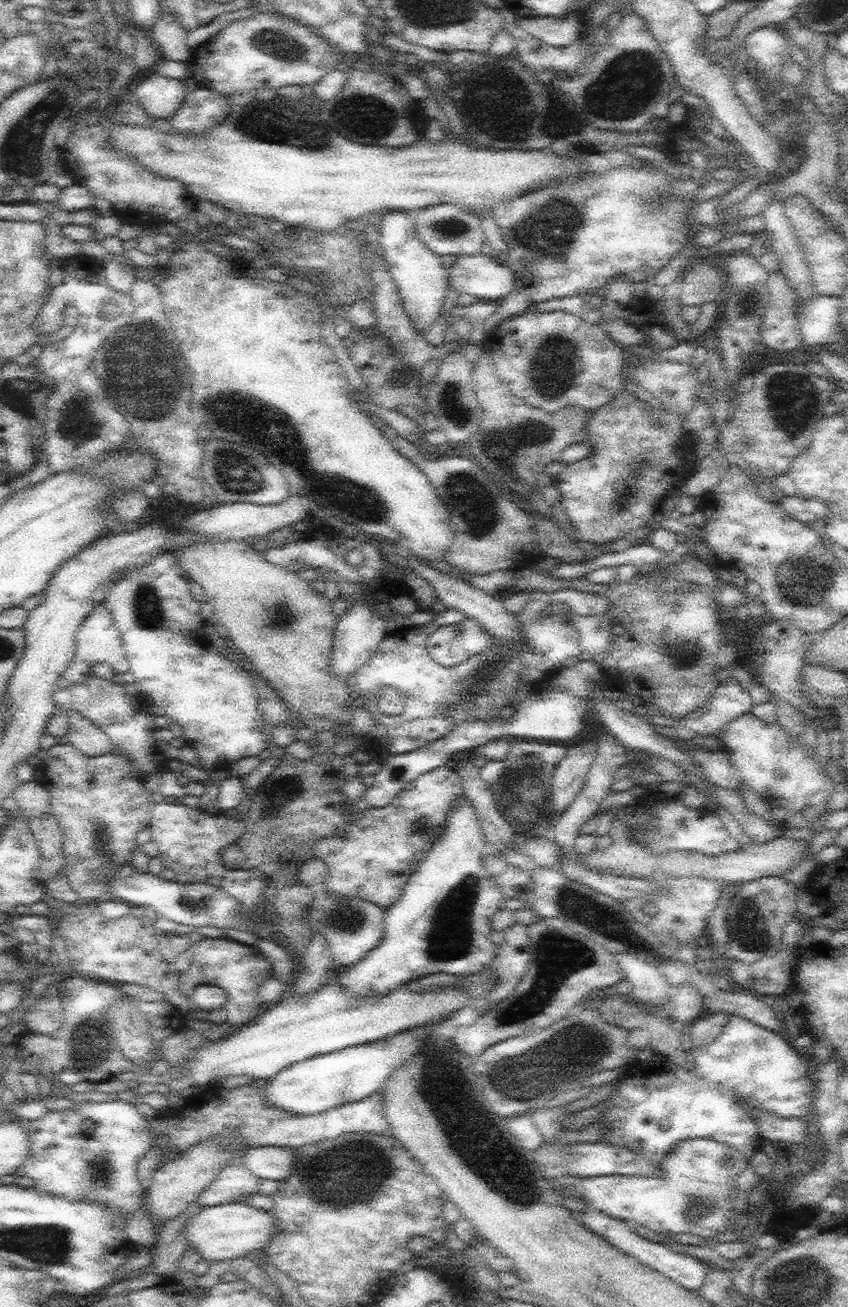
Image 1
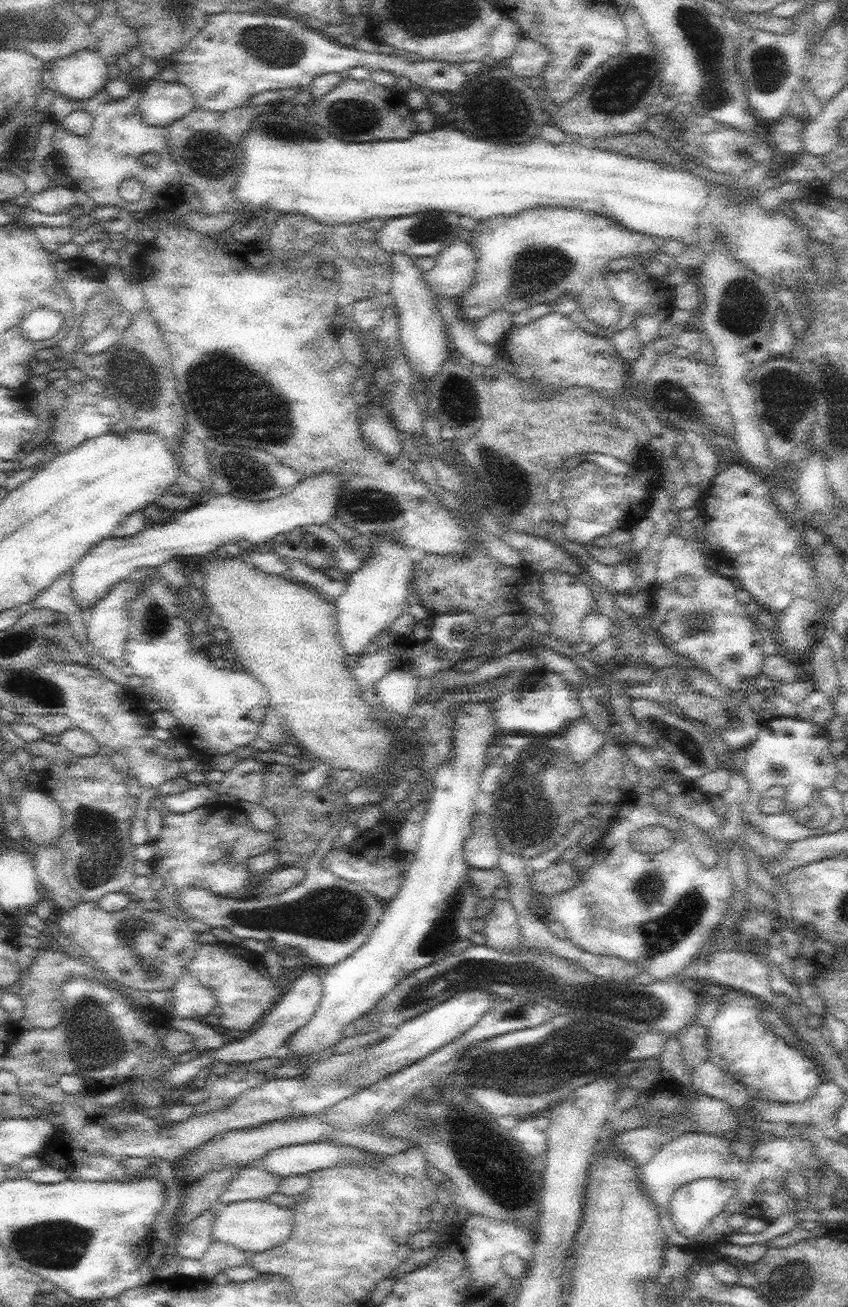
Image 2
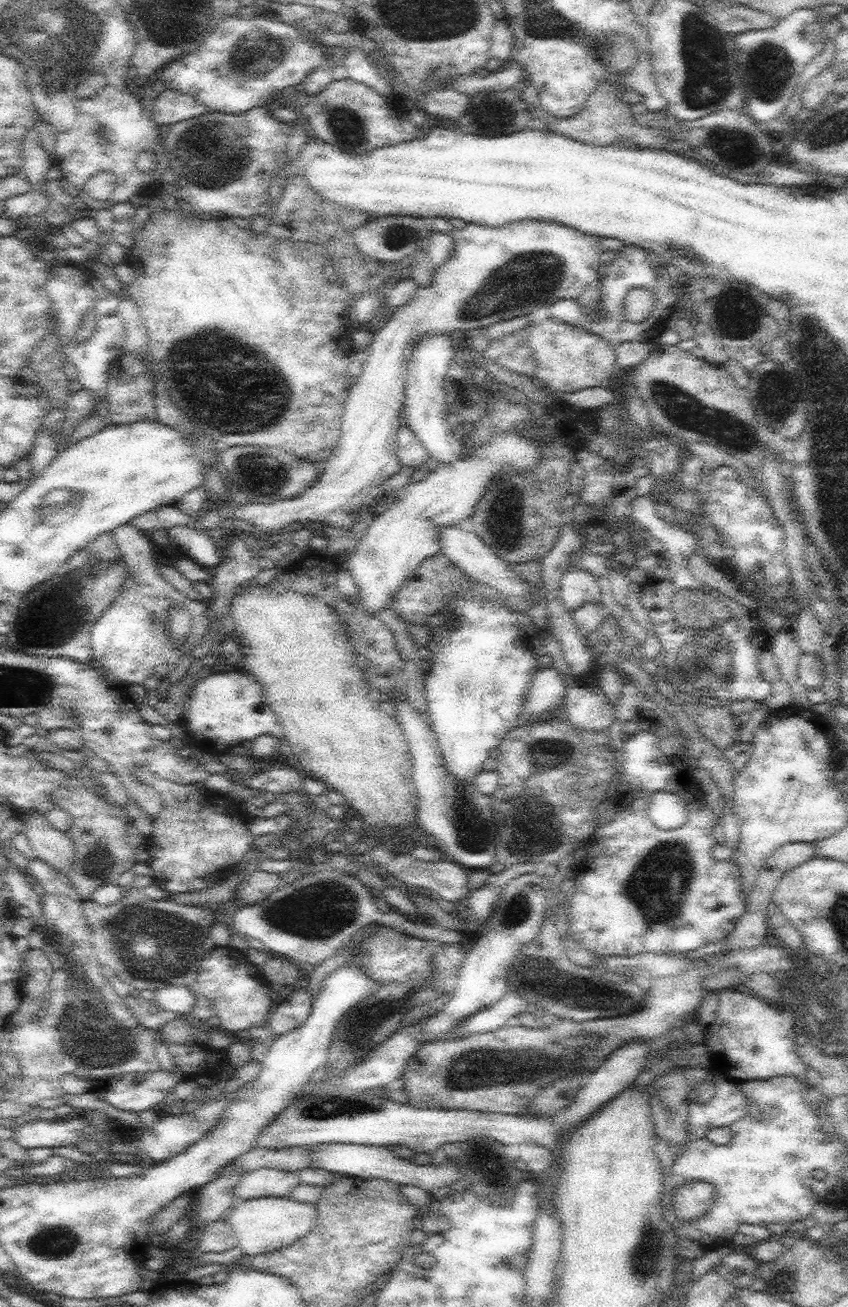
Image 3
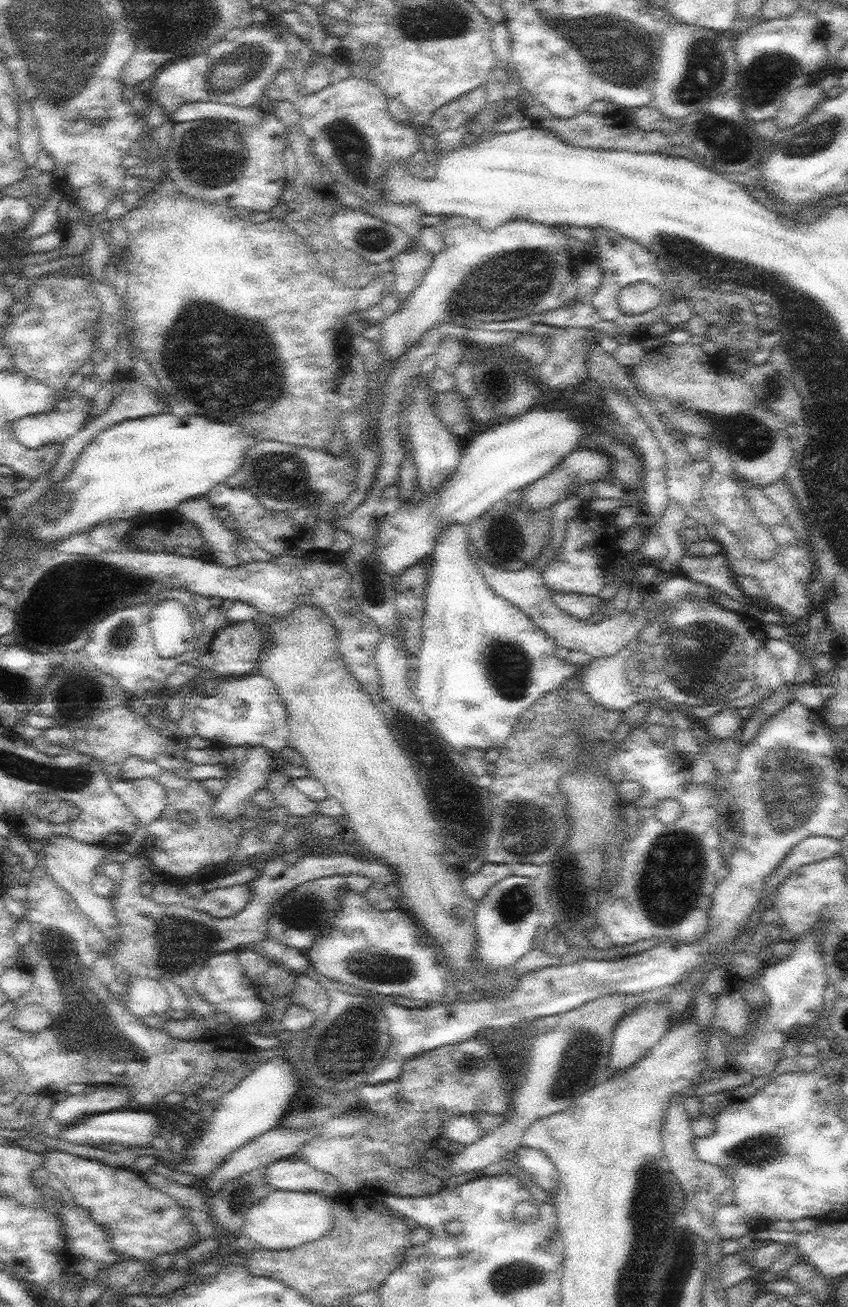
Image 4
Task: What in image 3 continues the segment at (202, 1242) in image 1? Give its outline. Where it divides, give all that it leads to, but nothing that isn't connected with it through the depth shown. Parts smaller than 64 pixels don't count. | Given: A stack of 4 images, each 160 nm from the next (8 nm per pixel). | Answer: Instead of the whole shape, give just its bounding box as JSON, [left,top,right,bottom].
[229,1197,316,1257]

